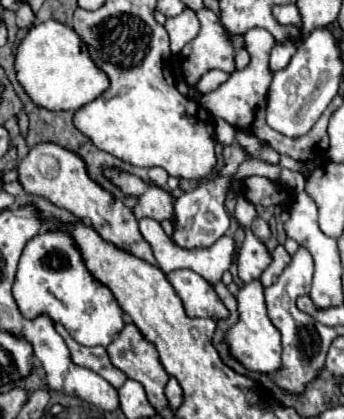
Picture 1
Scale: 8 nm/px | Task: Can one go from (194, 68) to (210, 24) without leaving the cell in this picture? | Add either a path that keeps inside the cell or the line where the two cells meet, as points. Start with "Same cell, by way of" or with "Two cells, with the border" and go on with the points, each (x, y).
Same cell, by way of (197, 45)

